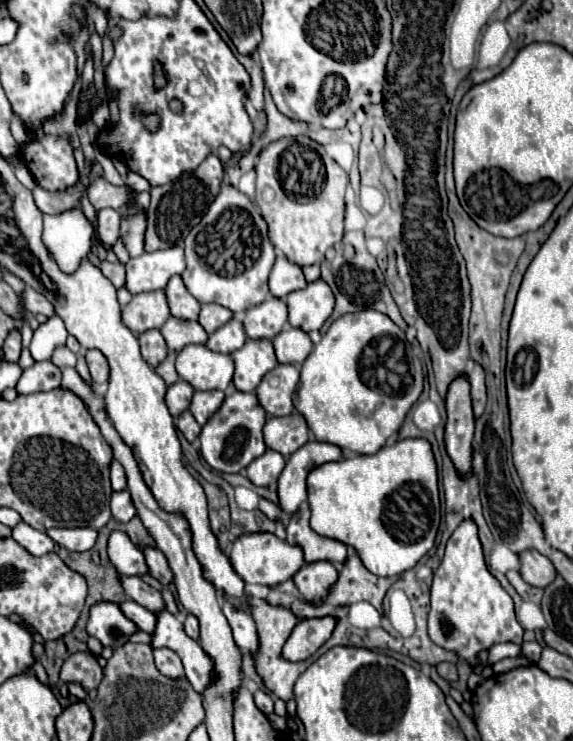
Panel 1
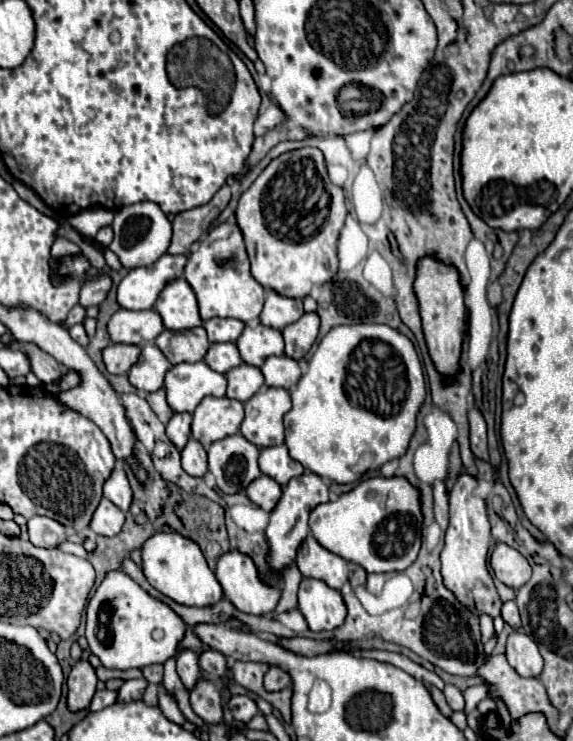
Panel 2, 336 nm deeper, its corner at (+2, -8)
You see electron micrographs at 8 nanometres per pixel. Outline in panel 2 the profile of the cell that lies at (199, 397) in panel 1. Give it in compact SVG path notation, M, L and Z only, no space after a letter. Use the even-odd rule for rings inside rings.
M205 397L195 413L191 423L191 435L205 447L235 435L243 421L243 403L229 397Z

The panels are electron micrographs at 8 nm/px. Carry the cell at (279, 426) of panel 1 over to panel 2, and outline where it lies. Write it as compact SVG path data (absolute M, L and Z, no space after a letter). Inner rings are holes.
M285 443L261 449L259 467L265 475L275 479L281 487L285 487L285 483L289 483L289 479L305 473L305 467L299 461L291 459L289 449L287 449Z

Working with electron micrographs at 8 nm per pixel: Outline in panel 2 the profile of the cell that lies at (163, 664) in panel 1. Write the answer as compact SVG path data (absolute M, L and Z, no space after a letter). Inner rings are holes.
M199 677L199 681L191 689L191 707L207 725L219 723L223 719L223 703L219 687L211 679Z

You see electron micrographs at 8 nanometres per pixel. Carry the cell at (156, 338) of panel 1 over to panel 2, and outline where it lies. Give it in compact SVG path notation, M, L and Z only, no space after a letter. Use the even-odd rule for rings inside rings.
M147 343L141 349L139 361L129 371L129 381L139 391L151 393L163 387L163 377L171 369L171 363L165 359L161 349L155 343Z

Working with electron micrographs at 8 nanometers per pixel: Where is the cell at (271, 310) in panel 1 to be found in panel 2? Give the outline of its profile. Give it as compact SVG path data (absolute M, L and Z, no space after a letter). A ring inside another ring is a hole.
M245 325L241 337L237 339L237 349L245 363L261 367L267 357L283 355L283 335L279 329L269 325Z

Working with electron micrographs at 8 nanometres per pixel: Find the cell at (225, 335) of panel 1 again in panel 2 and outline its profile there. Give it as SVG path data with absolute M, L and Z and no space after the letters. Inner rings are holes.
M213 343L205 355L205 363L219 373L227 373L241 363L241 355L235 343Z

